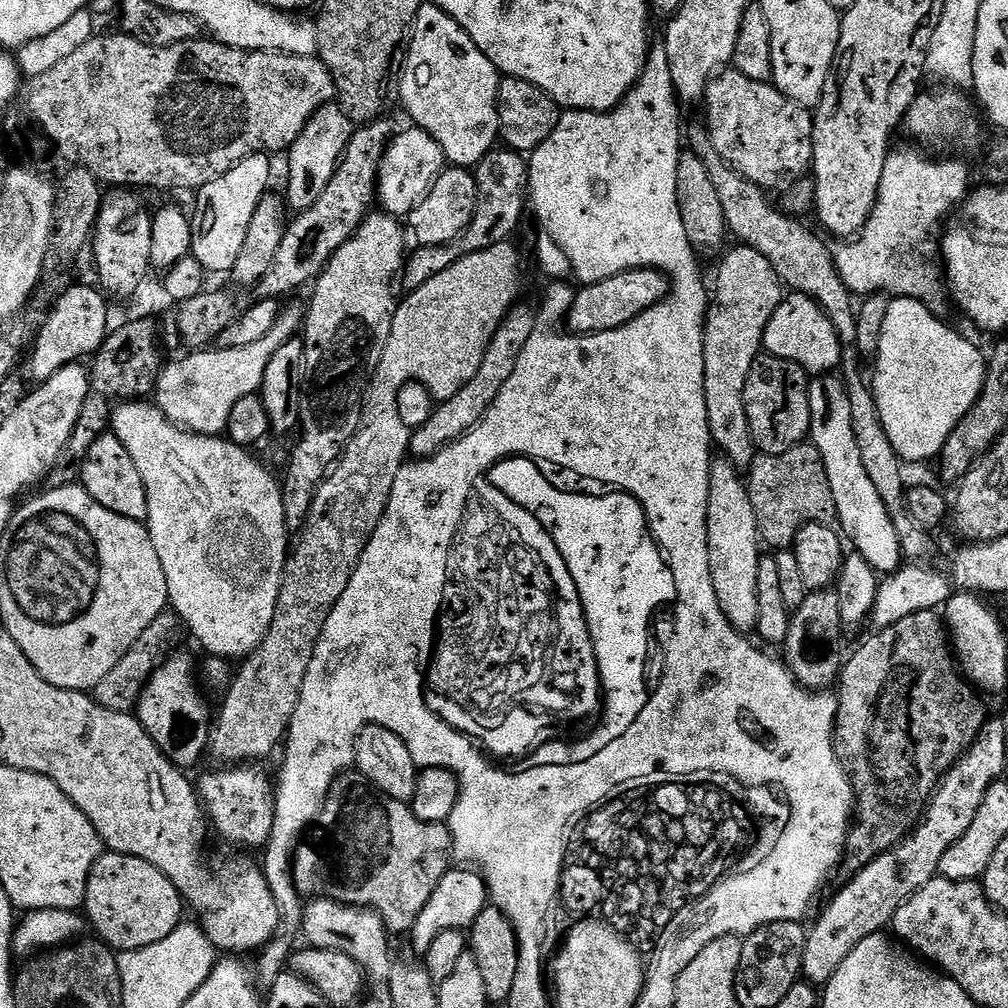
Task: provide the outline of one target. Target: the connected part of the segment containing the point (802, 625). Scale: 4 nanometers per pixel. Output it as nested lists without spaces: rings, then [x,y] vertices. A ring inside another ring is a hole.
[[[834,590],[809,592],[806,602],[791,613],[790,630],[782,645],[782,659],[799,684],[813,690],[828,690],[839,681],[842,667],[840,635],[846,632]]]

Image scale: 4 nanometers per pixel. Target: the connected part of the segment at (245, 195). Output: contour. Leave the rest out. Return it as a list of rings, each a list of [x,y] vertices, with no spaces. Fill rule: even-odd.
[[[261,154],[242,158],[226,174],[214,178],[203,188],[202,194],[196,200],[196,216],[194,212],[194,223],[192,226],[192,251],[190,255],[204,267],[205,273],[224,272],[231,273],[238,253],[242,250],[242,245],[246,242],[246,230],[250,230],[250,218],[254,218],[254,210],[258,210],[258,202],[269,191],[268,183],[272,180],[272,164],[267,155]]]

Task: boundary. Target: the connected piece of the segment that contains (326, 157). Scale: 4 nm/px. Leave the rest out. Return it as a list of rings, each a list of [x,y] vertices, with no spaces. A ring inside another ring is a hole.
[[[336,102],[323,104],[310,118],[310,122],[306,122],[302,134],[298,134],[298,138],[286,153],[286,159],[288,159],[288,200],[286,196],[286,204],[287,207],[289,204],[293,208],[293,213],[299,214],[310,210],[310,206],[314,206],[314,202],[318,202],[318,198],[322,198],[322,190],[326,190],[326,186],[330,186],[330,178],[334,178],[334,170],[340,164],[341,158],[344,157],[344,151],[350,142],[353,131],[352,119]]]

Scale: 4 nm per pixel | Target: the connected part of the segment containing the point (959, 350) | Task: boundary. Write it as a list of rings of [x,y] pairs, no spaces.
[[[905,296],[889,299],[886,319],[882,325],[882,338],[874,357],[876,377],[871,377],[870,387],[882,418],[882,426],[886,430],[886,438],[890,438],[890,446],[894,446],[904,462],[939,457],[946,438],[950,438],[958,422],[962,422],[974,402],[978,402],[984,385],[985,353],[980,353],[954,329],[947,328],[932,312],[935,311],[920,300],[911,300]]]

